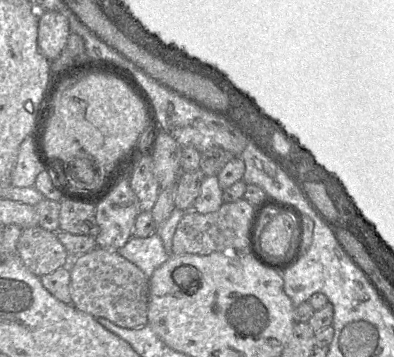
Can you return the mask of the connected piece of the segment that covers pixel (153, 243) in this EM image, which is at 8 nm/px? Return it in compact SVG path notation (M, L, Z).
M157 233L146 238L131 237L118 254L139 267L148 279L170 256Z

